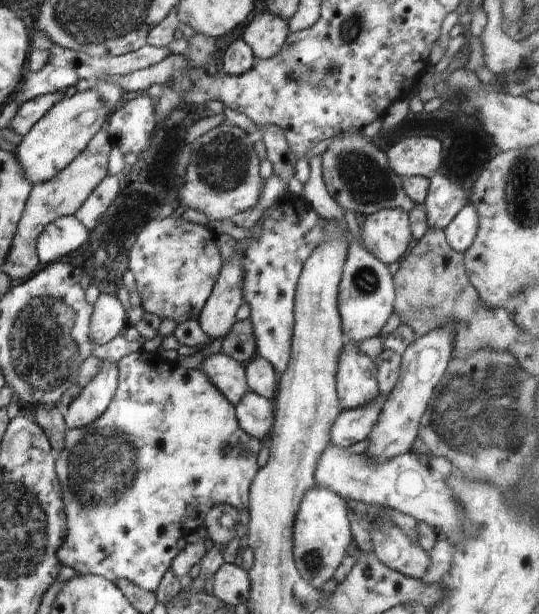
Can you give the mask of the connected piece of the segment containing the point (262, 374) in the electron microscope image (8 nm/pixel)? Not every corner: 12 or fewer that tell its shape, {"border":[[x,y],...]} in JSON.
{"border":[[269,360],[244,365],[249,389],[268,400],[278,391]]}

